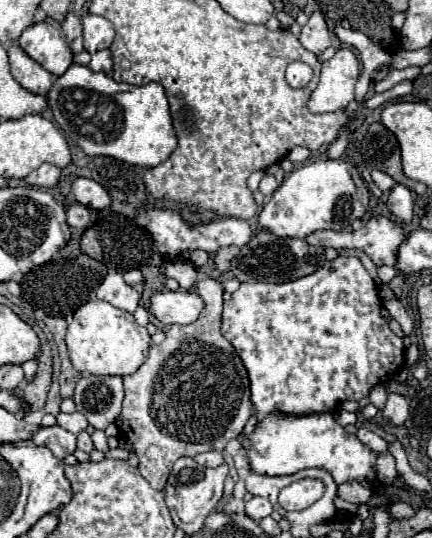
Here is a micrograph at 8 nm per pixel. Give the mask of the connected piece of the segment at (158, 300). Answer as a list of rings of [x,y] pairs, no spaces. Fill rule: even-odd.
[[[163,291],[151,297],[153,315],[167,325],[193,323],[203,311],[203,299],[193,291]]]

